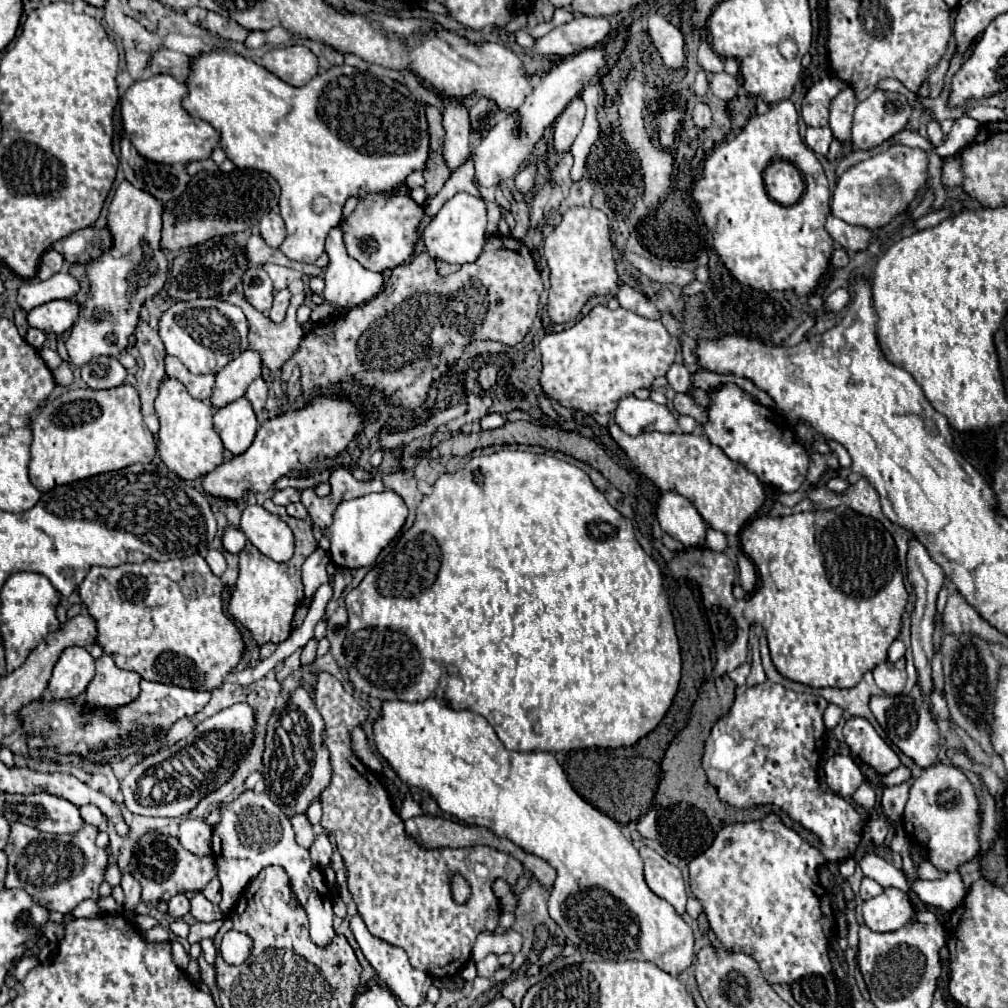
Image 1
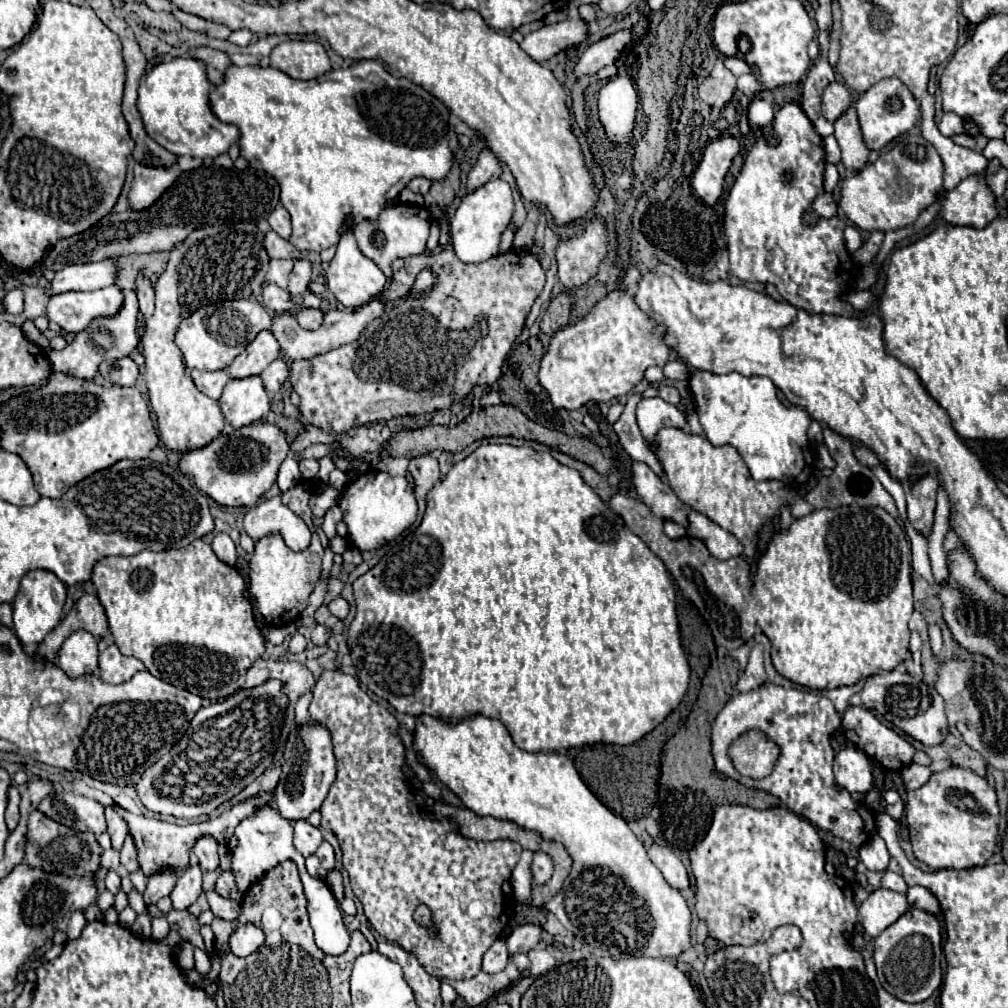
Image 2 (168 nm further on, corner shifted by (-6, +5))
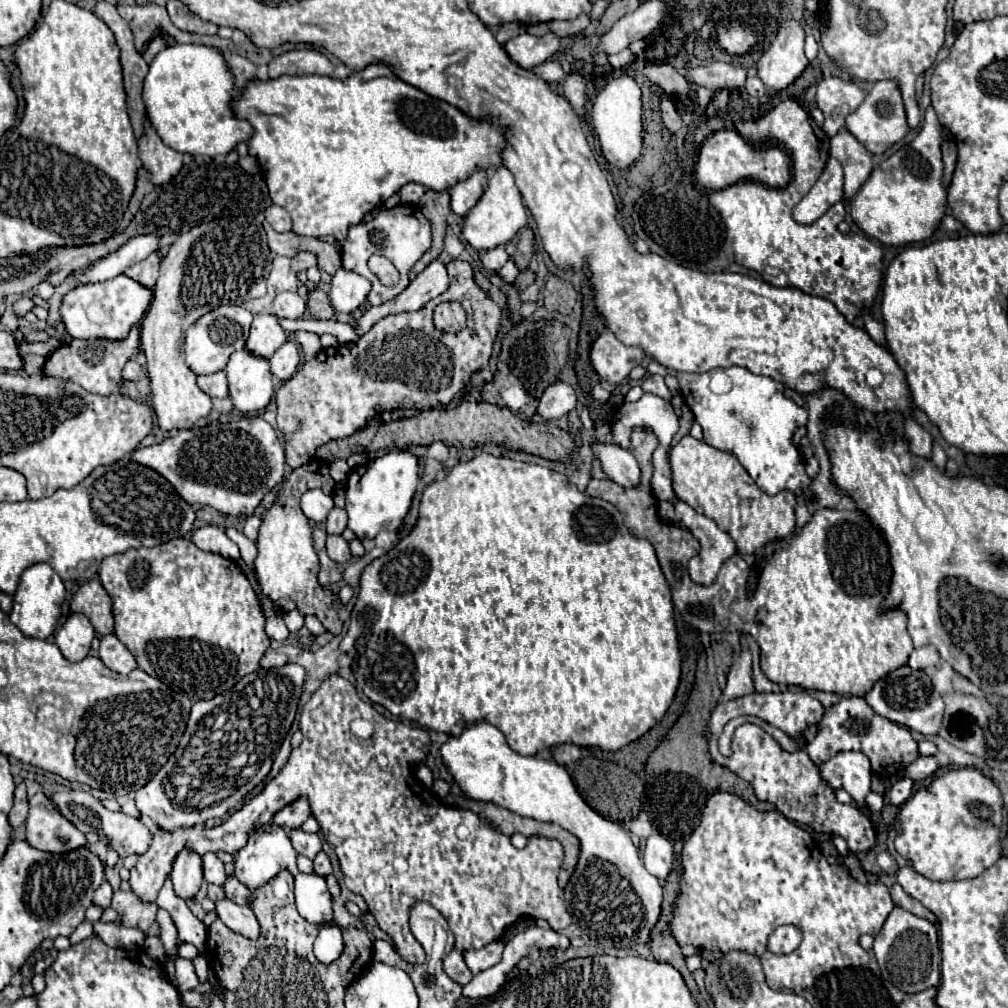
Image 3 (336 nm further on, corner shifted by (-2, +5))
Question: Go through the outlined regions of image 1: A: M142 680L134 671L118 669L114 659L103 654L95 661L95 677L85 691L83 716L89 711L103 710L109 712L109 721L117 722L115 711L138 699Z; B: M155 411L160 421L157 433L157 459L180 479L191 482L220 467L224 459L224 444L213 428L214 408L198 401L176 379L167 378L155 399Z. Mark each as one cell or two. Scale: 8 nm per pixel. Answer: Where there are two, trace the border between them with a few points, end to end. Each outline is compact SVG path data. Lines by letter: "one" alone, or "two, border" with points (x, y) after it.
A: one
B: one

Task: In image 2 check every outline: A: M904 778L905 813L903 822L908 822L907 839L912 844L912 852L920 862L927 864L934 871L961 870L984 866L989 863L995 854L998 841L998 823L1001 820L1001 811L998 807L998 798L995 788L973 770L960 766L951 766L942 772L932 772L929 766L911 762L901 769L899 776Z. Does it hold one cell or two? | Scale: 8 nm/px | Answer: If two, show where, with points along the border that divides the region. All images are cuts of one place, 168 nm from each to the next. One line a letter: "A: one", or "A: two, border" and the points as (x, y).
A: two, border (933, 772), (920, 787), (905, 792)

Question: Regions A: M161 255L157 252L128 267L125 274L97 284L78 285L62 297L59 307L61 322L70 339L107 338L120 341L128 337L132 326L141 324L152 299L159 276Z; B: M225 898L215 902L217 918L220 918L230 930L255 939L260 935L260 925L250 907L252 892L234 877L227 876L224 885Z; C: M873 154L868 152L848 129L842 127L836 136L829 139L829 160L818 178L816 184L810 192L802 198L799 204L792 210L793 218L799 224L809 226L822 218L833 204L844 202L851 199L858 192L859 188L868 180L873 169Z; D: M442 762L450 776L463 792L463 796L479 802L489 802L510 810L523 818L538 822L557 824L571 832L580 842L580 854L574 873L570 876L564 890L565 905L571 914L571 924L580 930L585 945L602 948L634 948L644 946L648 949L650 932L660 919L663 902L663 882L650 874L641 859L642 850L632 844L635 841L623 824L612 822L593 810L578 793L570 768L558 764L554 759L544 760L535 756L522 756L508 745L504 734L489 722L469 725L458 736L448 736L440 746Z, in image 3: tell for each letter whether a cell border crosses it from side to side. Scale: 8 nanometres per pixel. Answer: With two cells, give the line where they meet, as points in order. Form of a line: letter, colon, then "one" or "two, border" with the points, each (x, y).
A: two, border (124, 274), (138, 282), (152, 291)
B: two, border (225, 898), (231, 899), (240, 905), (247, 904), (249, 906)
C: two, border (829, 157), (832, 156), (841, 166), (843, 171), (842, 189), (845, 197)
D: one

